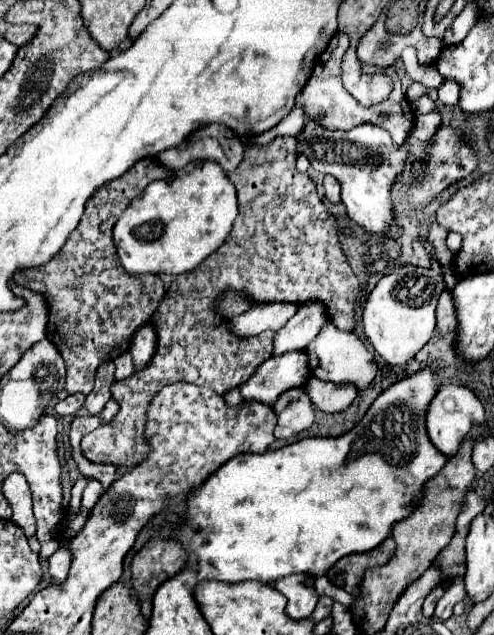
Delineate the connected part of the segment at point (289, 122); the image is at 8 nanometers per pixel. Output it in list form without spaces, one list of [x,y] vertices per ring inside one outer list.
[[[293,107],[291,109],[291,113],[279,123],[279,125],[275,125],[269,131],[255,136],[252,138],[253,144],[255,145],[267,145],[271,141],[271,139],[275,139],[277,135],[297,135],[301,129],[303,129],[303,125],[305,125],[305,113],[303,113],[303,107]]]

